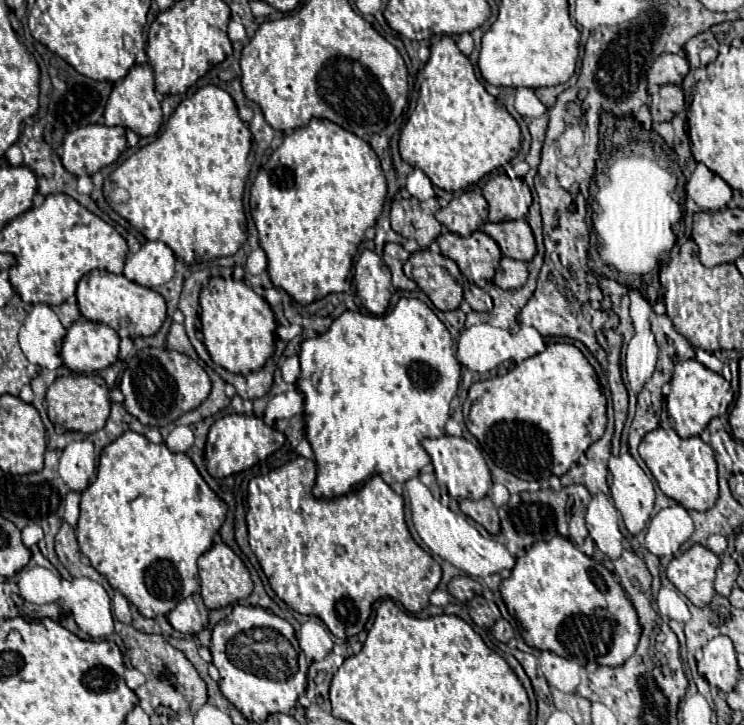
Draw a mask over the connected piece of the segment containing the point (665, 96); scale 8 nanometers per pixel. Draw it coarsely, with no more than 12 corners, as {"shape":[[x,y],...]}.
{"shape":[[678,85],[656,87],[650,95],[654,121],[670,121],[685,106]]}

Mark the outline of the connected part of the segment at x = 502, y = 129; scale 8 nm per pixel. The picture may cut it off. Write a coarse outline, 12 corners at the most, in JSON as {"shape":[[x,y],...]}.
{"shape":[[452,37],[430,47],[400,155],[452,193],[520,151],[520,125]]}

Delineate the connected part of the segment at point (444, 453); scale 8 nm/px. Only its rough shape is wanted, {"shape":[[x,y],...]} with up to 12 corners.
{"shape":[[464,437],[424,439],[443,501],[482,499],[492,477]]}

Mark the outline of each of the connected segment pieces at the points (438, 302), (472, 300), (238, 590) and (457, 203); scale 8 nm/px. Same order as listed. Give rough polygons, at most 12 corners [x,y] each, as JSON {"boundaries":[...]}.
{"boundaries":[[[412,253],[412,279],[440,311],[458,309],[464,279],[452,259]],[[472,283],[463,286],[464,299],[476,312],[493,308],[490,295]],[[224,543],[198,559],[206,607],[246,599],[254,583]],[[466,191],[436,211],[452,233],[468,237],[486,223],[488,203]]]}

